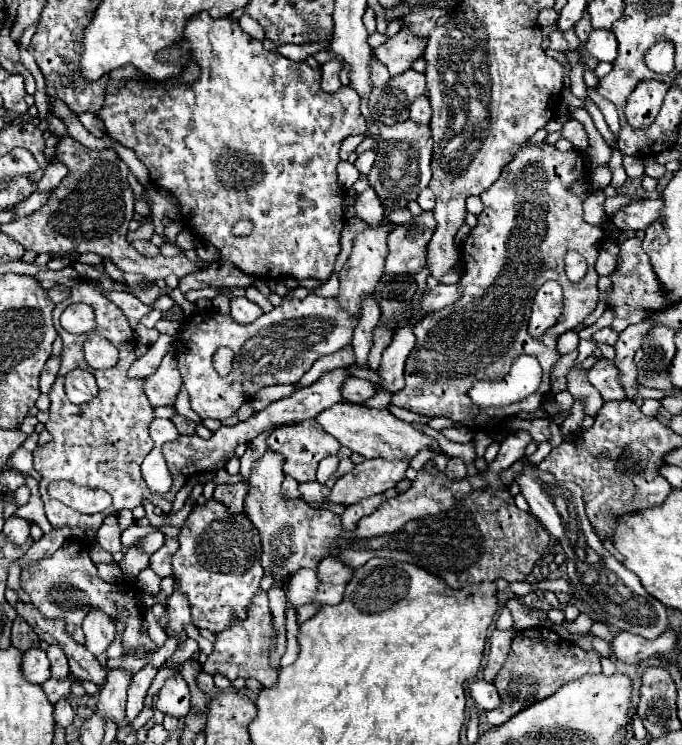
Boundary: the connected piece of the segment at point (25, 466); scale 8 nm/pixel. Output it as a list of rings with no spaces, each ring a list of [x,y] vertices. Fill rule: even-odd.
[[[17,448],[17,450],[11,454],[7,466],[9,466],[9,468],[17,468],[17,470],[21,470],[21,472],[29,472],[29,470],[33,470],[33,456],[31,456],[27,450]]]

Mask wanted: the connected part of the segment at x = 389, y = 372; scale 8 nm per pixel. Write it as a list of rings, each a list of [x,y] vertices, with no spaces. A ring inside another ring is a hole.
[[[403,326],[393,334],[391,344],[383,352],[383,360],[379,368],[381,374],[379,386],[383,386],[389,392],[399,392],[403,388],[405,360],[413,350],[413,346],[415,346],[415,336],[409,326]]]

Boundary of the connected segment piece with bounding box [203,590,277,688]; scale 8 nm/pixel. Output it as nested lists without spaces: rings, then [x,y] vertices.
[[[259,590],[253,598],[253,604],[249,606],[249,614],[245,620],[233,620],[231,626],[217,634],[217,640],[213,642],[213,652],[209,654],[207,662],[203,664],[205,672],[211,674],[223,674],[231,682],[239,676],[243,678],[255,678],[261,682],[263,688],[269,688],[277,682],[277,670],[269,666],[269,650],[271,650],[271,610],[267,592]]]

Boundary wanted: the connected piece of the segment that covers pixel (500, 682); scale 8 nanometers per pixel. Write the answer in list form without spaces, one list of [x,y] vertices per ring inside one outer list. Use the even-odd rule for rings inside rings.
[[[529,628],[525,632],[517,632],[513,638],[511,650],[505,658],[505,664],[497,672],[493,684],[501,696],[501,704],[495,710],[483,712],[483,718],[489,726],[501,726],[511,720],[521,710],[533,706],[535,702],[555,694],[561,684],[571,682],[583,674],[601,672],[599,656],[595,652],[585,652],[573,642],[567,642],[551,628]]]

